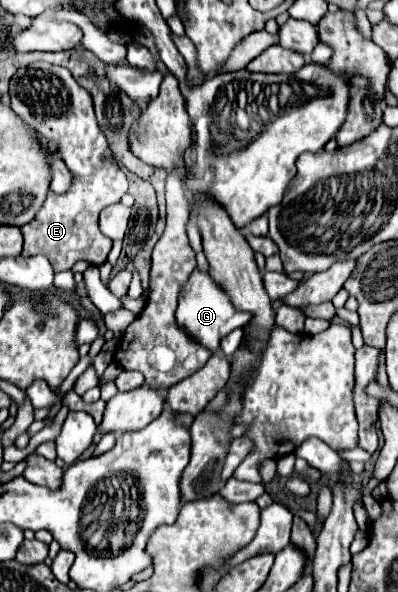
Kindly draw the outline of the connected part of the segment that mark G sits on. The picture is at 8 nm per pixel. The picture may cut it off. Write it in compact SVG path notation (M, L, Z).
M195 268L189 276L189 280L181 286L179 292L179 306L175 312L177 324L179 328L183 328L193 340L197 340L199 344L203 344L205 348L217 352L219 350L219 340L229 334L235 328L243 328L249 320L251 320L251 312L241 312L233 306L231 298L225 294L225 290L211 280L209 270L201 272L199 268Z

